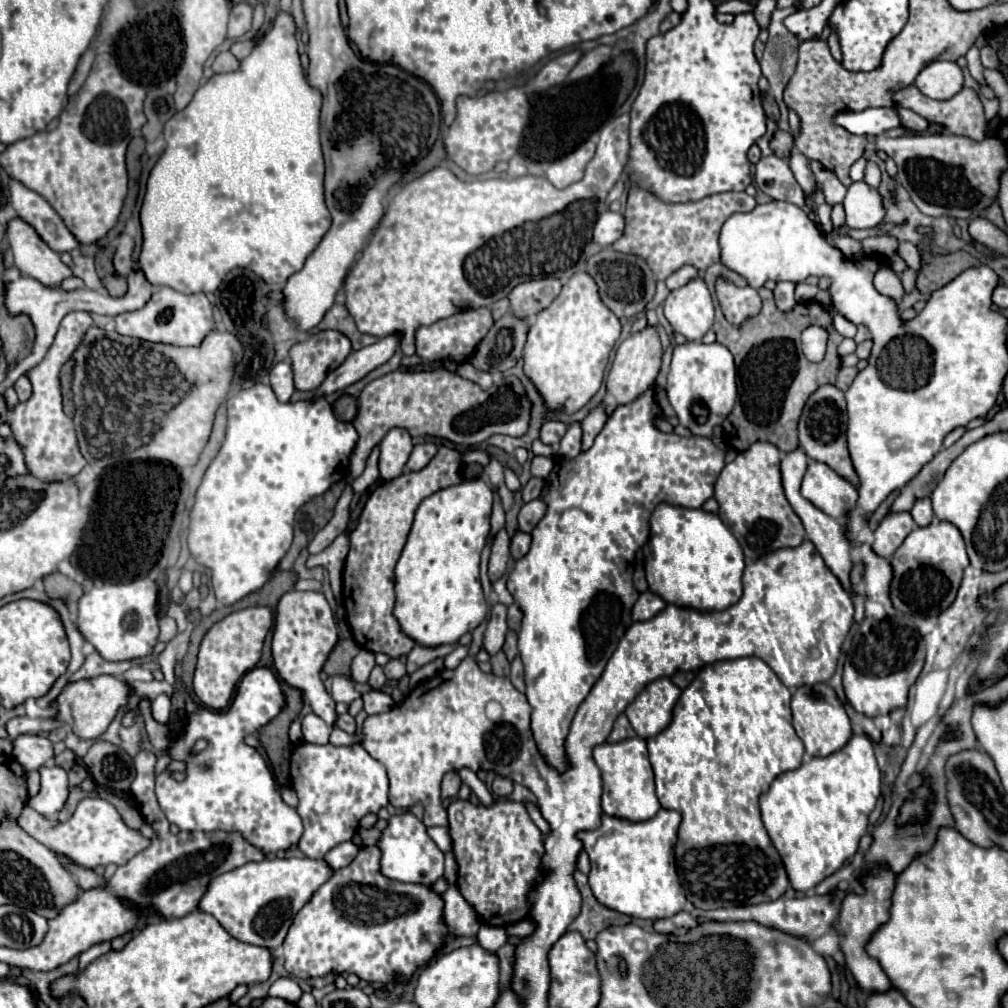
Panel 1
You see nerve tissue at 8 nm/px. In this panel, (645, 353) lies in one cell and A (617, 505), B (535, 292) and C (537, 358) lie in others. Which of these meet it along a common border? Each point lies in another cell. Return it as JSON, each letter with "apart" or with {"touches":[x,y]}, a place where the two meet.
{"A":{"touches":[637,396]},"B":"apart","C":{"touches":[612,355]}}

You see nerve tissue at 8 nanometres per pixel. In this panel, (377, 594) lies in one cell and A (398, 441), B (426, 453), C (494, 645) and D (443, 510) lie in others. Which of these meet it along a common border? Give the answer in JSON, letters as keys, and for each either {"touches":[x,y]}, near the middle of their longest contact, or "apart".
{"A":{"touches":[394,477]},"B":{"touches":[426,465]},"C":"apart","D":{"touches":[401,554]}}

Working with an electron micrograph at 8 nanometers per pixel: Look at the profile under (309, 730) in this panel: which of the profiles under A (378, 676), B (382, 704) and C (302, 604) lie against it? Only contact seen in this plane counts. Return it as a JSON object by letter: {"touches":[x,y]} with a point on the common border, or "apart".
{"A":"apart","B":"apart","C":{"touches":[321,719]}}

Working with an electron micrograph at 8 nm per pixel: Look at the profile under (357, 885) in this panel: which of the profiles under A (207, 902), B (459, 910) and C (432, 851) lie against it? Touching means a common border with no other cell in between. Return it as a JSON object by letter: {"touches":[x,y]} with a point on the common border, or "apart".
{"A":{"touches":[303,906]},"B":{"touches":[442,919]},"C":{"touches":[396,879]}}

